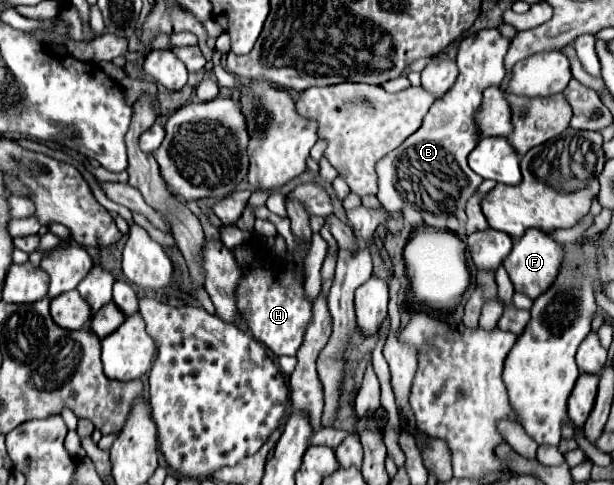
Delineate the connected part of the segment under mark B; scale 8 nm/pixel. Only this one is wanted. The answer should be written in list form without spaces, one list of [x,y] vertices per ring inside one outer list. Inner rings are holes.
[[[497,28],[479,30],[477,34],[469,34],[461,40],[457,48],[459,76],[451,92],[435,100],[423,120],[423,126],[377,164],[377,198],[389,212],[399,212],[405,204],[401,186],[423,186],[423,196],[427,196],[429,210],[437,210],[439,204],[445,202],[445,208],[441,206],[441,210],[445,210],[445,220],[451,216],[455,216],[457,220],[465,220],[465,204],[483,182],[483,178],[467,166],[467,156],[479,140],[473,114],[481,106],[483,90],[489,86],[497,86],[497,82],[505,78],[503,58],[507,50],[509,38],[501,36]]]

